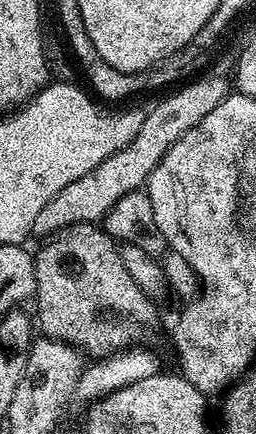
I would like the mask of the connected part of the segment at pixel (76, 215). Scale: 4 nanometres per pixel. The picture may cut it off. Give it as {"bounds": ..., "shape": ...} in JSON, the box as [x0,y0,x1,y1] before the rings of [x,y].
{"bounds":[33,76,229,238],"shape":[[[207,76],[196,84],[187,84],[184,88],[176,87],[167,94],[172,96],[165,97],[151,110],[146,111],[140,131],[131,143],[103,160],[92,172],[65,186],[43,206],[35,218],[33,232],[47,238],[75,224],[102,221],[119,198],[138,191],[146,183],[152,170],[173,146],[173,142],[181,139],[193,126],[197,126],[197,122],[201,122],[201,118],[205,118],[205,114],[209,114],[213,106],[217,106],[229,95],[227,82],[229,86],[228,77],[226,80],[223,76]]]}

